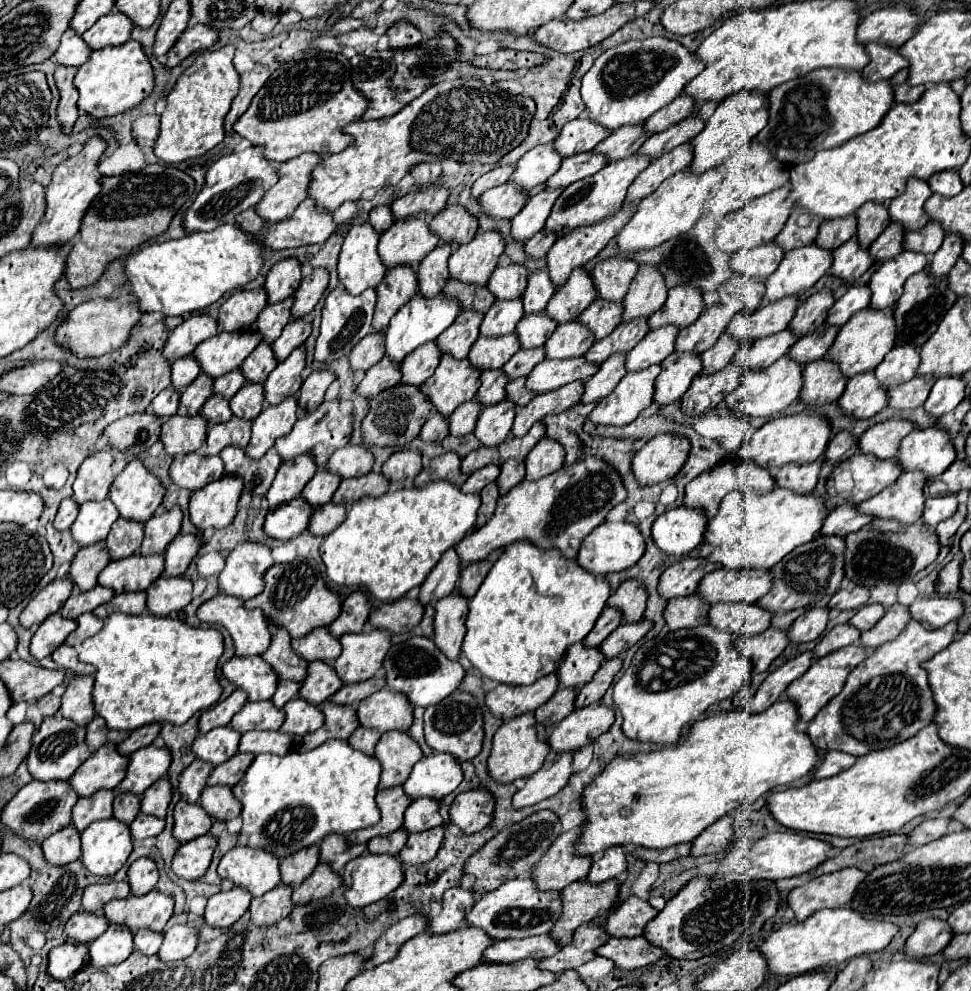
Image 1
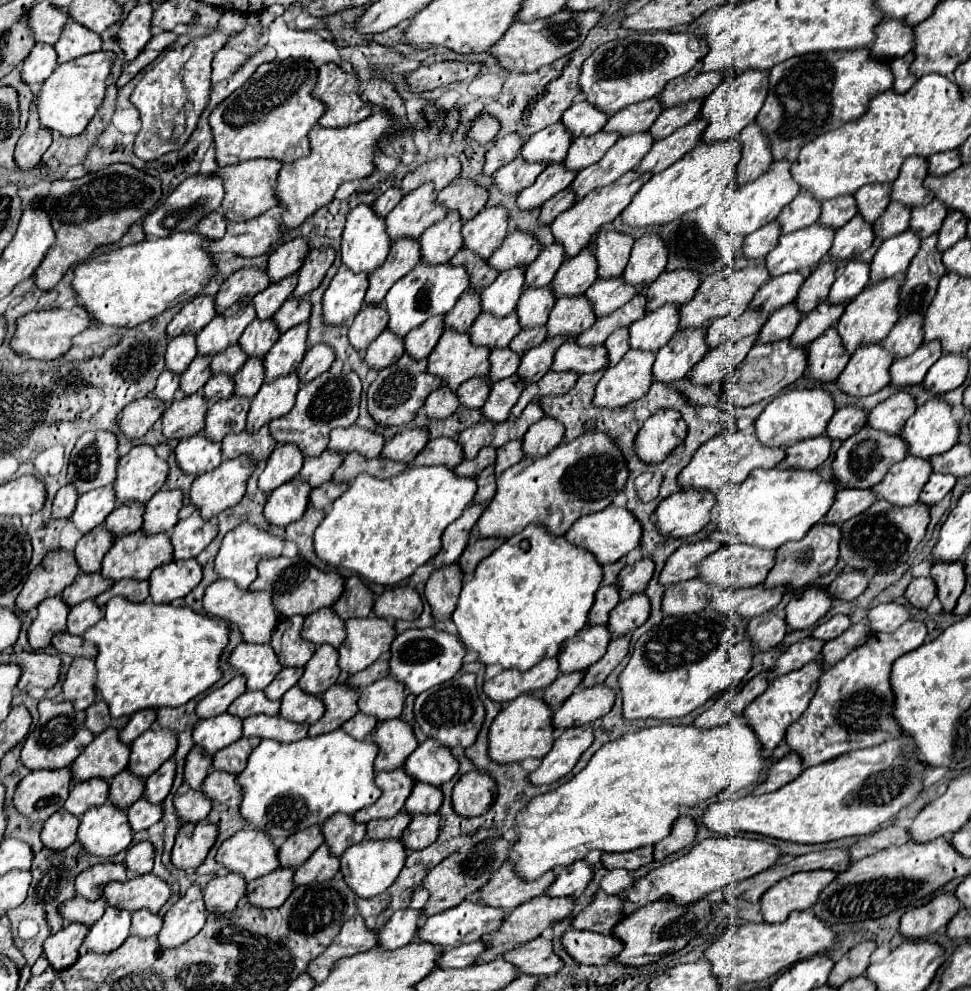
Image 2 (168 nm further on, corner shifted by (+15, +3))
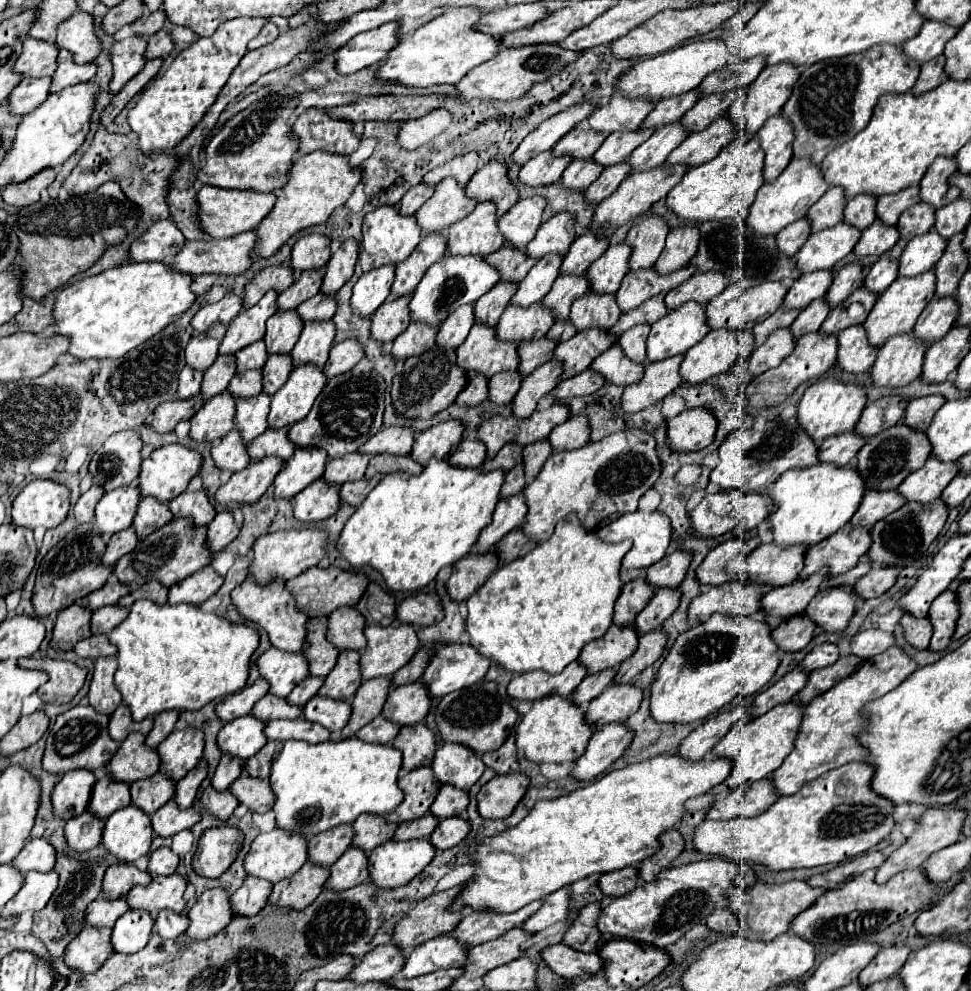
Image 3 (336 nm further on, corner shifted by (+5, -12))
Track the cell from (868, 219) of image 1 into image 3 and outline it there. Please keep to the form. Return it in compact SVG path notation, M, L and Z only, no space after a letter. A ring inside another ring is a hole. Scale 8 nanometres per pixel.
M907 187L895 195L881 195L877 199L877 219L885 225L897 225L897 215L919 203L919 187Z

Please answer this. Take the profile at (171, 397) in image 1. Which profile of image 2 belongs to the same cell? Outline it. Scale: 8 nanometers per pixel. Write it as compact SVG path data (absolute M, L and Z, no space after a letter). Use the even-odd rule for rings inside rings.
M163 370L157 380L157 386L153 390L153 396L157 396L159 400L165 400L165 404L169 406L173 400L173 392L179 388L179 382L181 382L181 374L173 374L169 370Z

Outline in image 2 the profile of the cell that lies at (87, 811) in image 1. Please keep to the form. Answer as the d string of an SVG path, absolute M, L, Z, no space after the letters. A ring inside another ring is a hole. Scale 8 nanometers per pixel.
M101 778L85 780L81 784L75 784L69 792L69 798L65 802L65 810L73 816L81 816L91 806L105 804L109 796L109 782Z

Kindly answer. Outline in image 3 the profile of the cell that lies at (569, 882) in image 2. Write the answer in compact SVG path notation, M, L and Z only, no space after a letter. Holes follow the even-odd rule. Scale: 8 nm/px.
M563 887L563 891L555 891L547 895L543 907L523 923L523 929L531 933L539 933L557 921L565 921L569 919L569 907L571 907L571 893L569 889Z

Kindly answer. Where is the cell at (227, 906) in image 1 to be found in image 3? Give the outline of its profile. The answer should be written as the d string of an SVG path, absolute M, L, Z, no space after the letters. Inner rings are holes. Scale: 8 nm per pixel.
M247 877L245 883L229 897L233 915L241 915L241 917L257 915L267 905L267 895L271 893L271 887L273 885L269 885L263 879Z

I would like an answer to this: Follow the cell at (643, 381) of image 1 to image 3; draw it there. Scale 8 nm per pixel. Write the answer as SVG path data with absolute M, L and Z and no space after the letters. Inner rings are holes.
M683 355L669 357L657 363L645 363L643 379L625 387L621 395L621 409L625 413L637 413L655 405L671 391L675 391L681 383L681 377L679 377L681 359Z

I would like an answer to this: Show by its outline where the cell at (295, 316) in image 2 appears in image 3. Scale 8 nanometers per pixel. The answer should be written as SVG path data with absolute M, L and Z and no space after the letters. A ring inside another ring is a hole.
M319 293L319 295L307 299L307 303L301 303L295 311L297 311L297 315L301 317L303 323L327 321L335 313L335 297Z

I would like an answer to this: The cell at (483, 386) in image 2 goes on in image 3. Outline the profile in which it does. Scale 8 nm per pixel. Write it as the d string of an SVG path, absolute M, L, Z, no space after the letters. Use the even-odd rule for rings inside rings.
M511 371L505 375L495 375L495 379L489 379L489 401L495 405L507 405L515 397L515 393L521 387L523 377L519 371Z

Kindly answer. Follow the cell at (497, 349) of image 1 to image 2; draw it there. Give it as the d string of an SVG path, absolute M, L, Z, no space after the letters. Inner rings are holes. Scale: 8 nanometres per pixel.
M481 312L469 330L473 344L489 346L489 348L507 346L519 332L521 332L521 324L517 320L517 312L511 312L509 316L503 318L497 318L489 312Z

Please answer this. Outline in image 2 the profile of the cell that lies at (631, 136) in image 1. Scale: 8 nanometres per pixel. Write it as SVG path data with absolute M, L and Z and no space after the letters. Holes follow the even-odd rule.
M655 96L653 100L643 100L641 104L631 104L629 108L623 108L621 112L613 114L603 130L619 132L621 136L635 134L635 132L647 132L661 112L663 112L661 100L657 100L657 96Z

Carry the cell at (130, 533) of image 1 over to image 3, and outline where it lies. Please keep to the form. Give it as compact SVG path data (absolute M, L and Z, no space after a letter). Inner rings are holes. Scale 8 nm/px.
M141 499L131 527L135 529L137 539L143 541L147 535L161 529L169 521L171 521L171 511L167 505L161 505L155 499Z

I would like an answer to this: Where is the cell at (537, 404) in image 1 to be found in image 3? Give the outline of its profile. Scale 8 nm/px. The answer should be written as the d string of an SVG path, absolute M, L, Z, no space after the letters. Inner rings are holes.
M585 369L583 373L567 379L567 381L561 381L553 391L551 395L555 399L567 399L567 397L579 397L579 395L591 395L595 393L601 385L603 385L603 377L599 373L593 373L591 369Z

